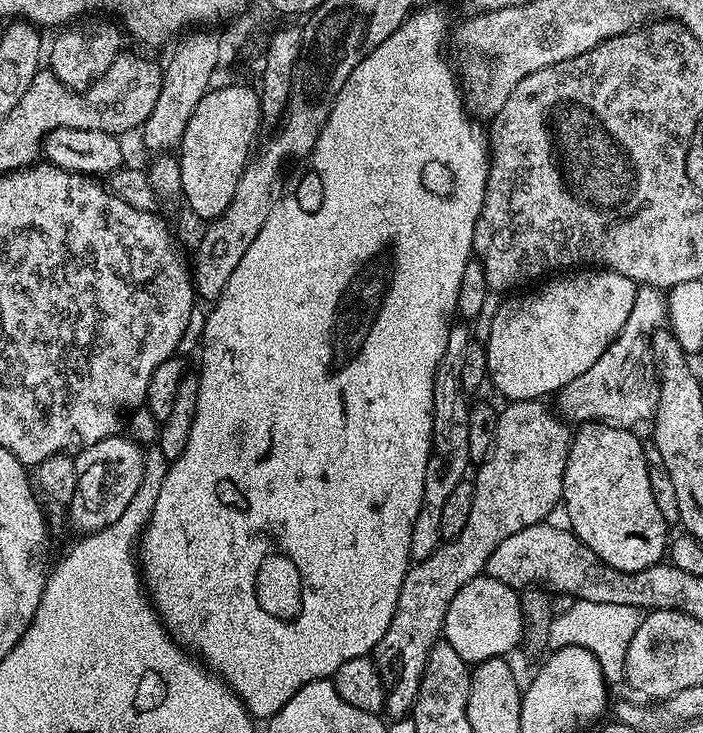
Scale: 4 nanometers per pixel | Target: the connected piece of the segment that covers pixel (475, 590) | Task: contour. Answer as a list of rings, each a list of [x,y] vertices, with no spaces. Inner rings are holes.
[[[481,574],[466,582],[466,586],[454,594],[454,602],[450,602],[450,610],[446,610],[442,636],[450,646],[454,646],[458,658],[475,666],[495,656],[507,657],[508,652],[519,649],[523,622],[520,592],[506,586],[506,582],[498,582],[498,578]]]

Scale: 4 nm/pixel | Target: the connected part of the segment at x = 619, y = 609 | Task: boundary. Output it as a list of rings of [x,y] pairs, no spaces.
[[[576,600],[563,616],[553,617],[550,626],[549,647],[565,648],[570,645],[590,650],[602,666],[605,680],[610,684],[624,680],[626,651],[644,617],[643,609],[623,605],[607,605],[604,602]]]

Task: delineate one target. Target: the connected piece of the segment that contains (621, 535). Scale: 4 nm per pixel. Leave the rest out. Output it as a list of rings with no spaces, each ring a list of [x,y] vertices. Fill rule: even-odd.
[[[584,422],[575,429],[572,437],[572,445],[568,451],[566,458],[566,470],[564,471],[564,495],[562,497],[562,512],[568,515],[566,521],[567,527],[581,540],[590,550],[594,550],[594,554],[598,554],[598,558],[604,564],[614,566],[614,570],[626,570],[627,572],[637,572],[638,570],[646,570],[650,566],[661,563],[665,559],[666,549],[670,544],[670,525],[662,518],[661,512],[658,510],[657,504],[654,503],[654,490],[650,490],[650,474],[646,470],[646,454],[644,453],[644,444],[642,440],[636,437],[635,431],[627,428],[615,428],[610,424],[602,424],[599,422]]]

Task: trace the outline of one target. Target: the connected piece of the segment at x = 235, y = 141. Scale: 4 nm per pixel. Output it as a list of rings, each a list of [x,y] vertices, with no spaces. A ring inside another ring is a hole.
[[[244,84],[213,87],[198,106],[194,106],[190,126],[186,126],[186,134],[180,139],[178,159],[182,200],[198,219],[203,222],[217,220],[226,206],[230,206],[230,198],[234,198],[234,190],[238,190],[238,178],[242,178],[244,167],[253,155],[252,143],[259,128],[262,128],[260,93],[255,87],[247,88]]]

